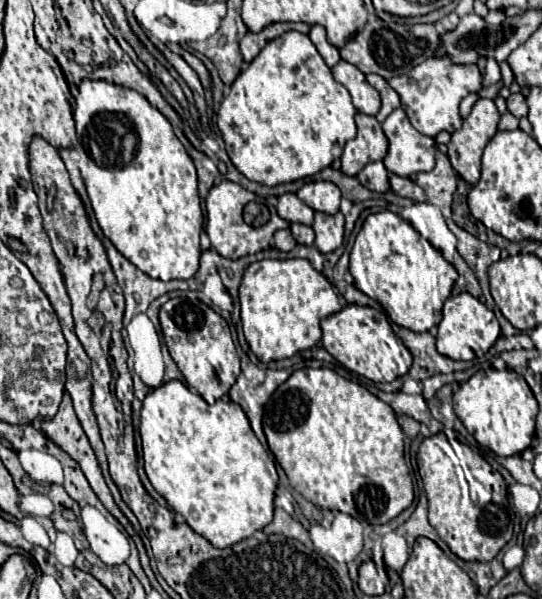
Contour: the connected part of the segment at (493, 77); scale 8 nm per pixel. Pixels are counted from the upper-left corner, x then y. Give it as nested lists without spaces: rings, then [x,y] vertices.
[[[487,64],[487,68],[485,68],[485,78],[483,78],[483,86],[491,86],[491,84],[495,84],[497,80],[501,80],[499,66],[497,66],[497,64]]]

